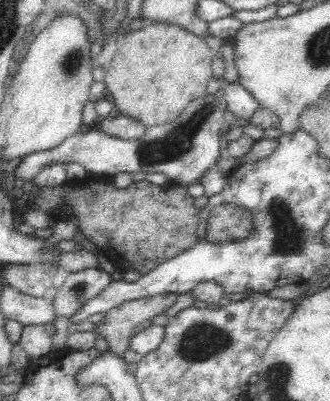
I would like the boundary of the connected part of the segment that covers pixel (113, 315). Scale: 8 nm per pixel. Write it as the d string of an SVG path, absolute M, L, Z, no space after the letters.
M176 293L128 300L105 312L102 320L96 322L92 332L106 340L114 354L122 355L129 348L130 332L144 320L164 312L177 299Z

